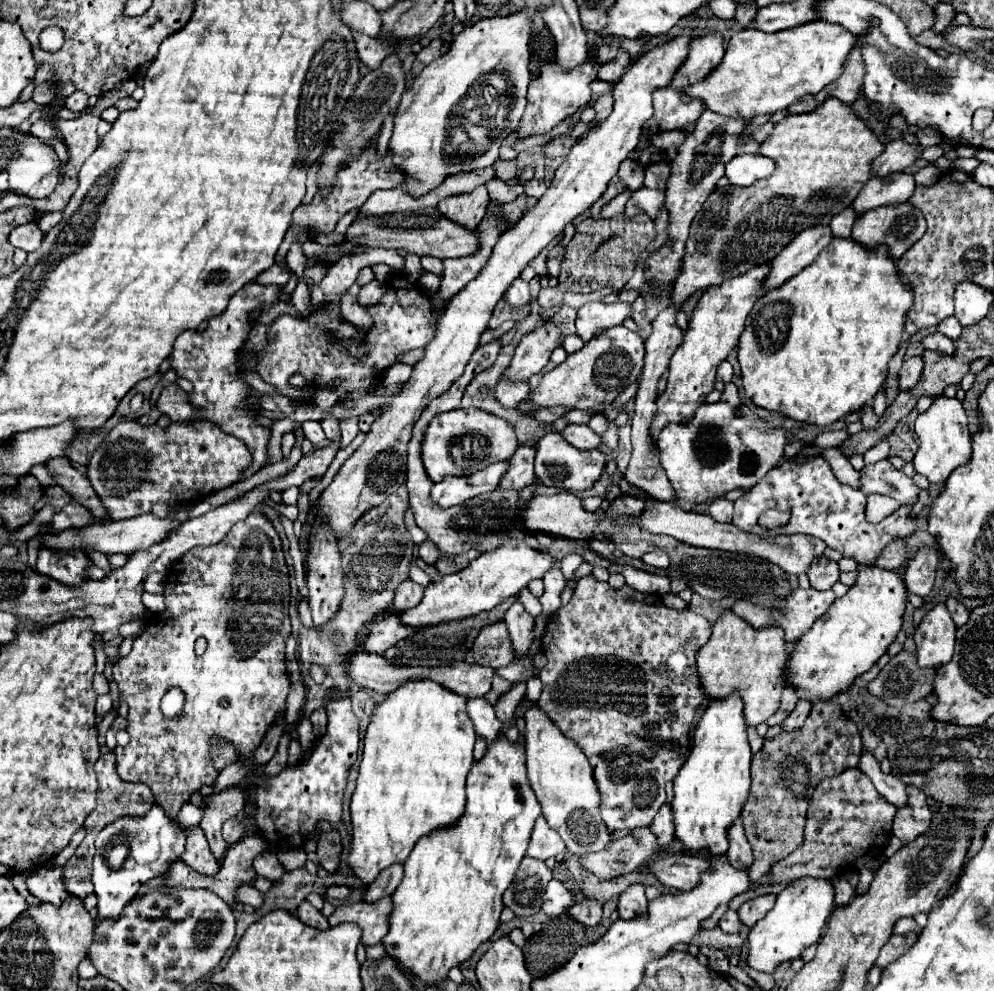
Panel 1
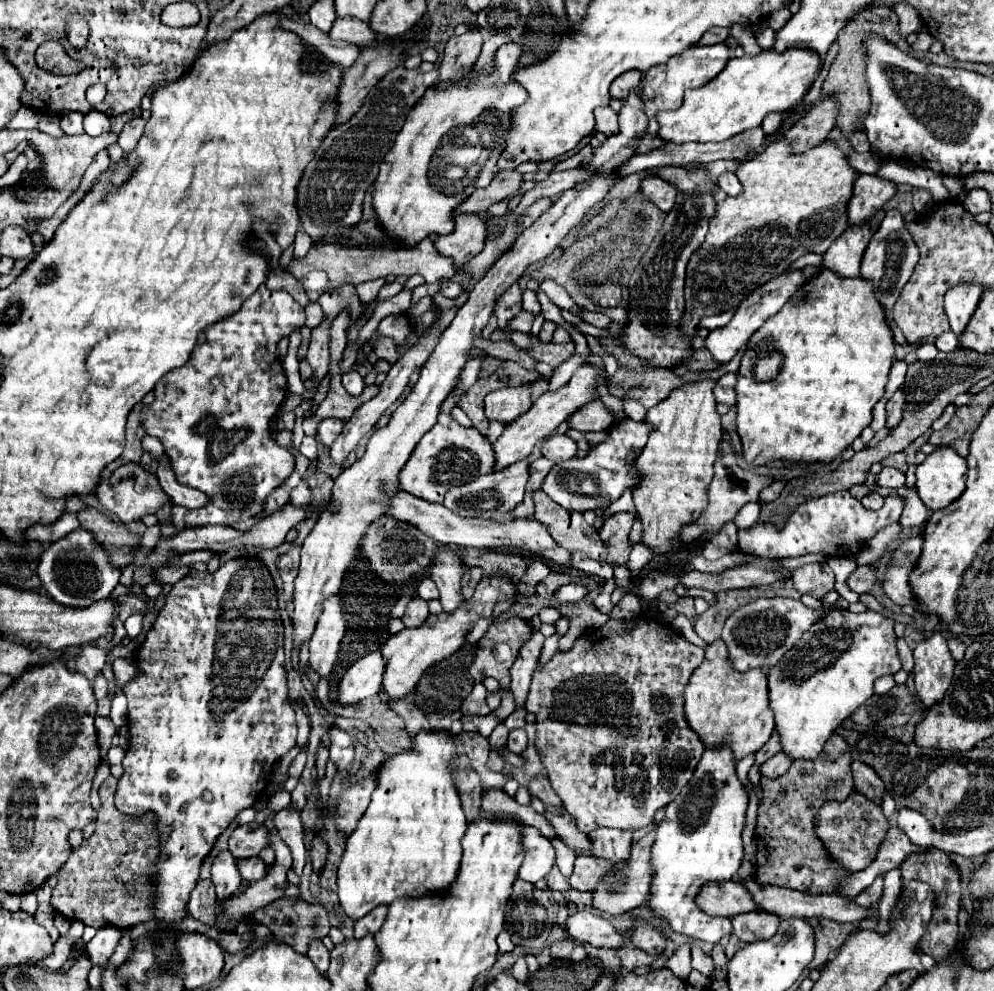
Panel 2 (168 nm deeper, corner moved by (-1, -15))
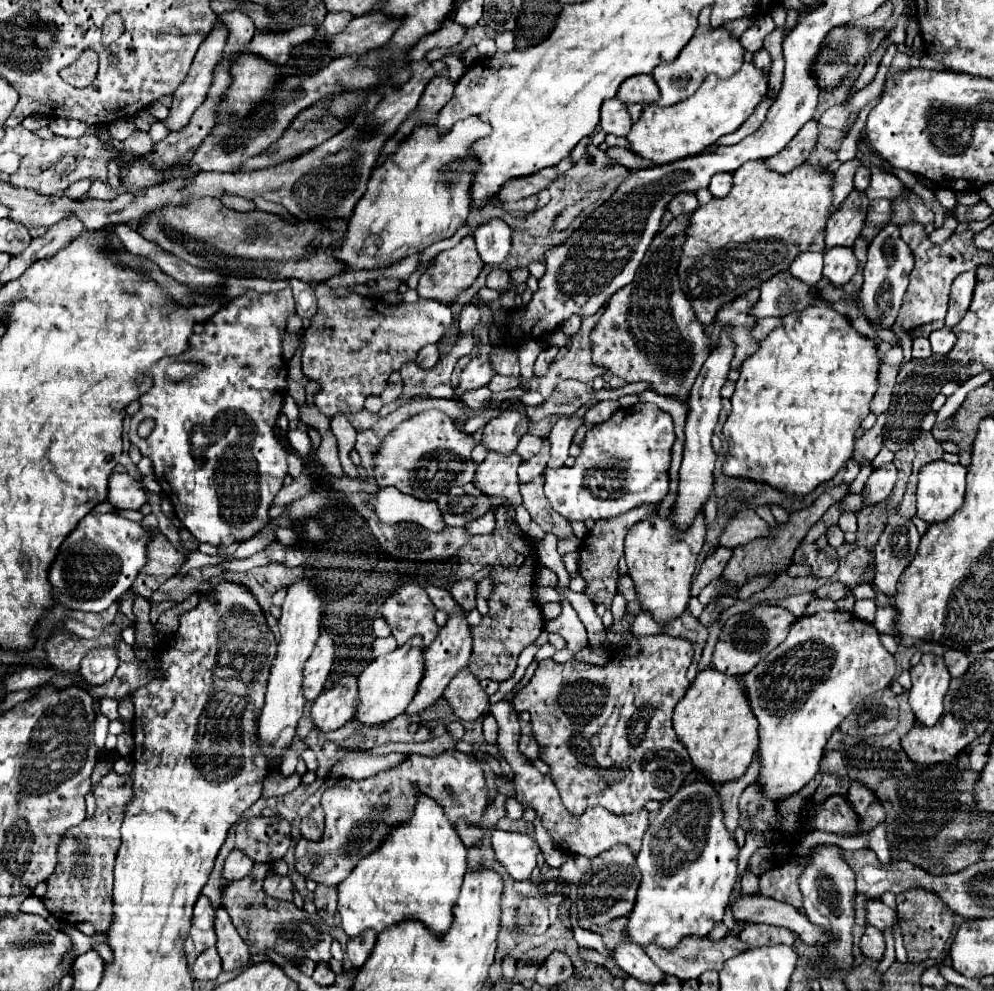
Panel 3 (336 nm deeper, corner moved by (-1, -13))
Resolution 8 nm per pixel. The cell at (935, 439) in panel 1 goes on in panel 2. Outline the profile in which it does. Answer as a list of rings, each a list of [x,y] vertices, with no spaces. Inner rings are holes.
[[[939,447],[917,465],[917,493],[933,513],[957,501],[965,491],[967,463],[951,447]]]

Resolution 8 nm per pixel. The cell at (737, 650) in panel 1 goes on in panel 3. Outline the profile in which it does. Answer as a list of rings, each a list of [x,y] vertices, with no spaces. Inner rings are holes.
[[[707,667],[697,673],[685,697],[673,711],[673,727],[681,737],[681,743],[687,745],[695,769],[713,783],[725,783],[741,777],[759,747],[759,725],[753,709],[749,709],[743,679],[729,677],[715,667]]]

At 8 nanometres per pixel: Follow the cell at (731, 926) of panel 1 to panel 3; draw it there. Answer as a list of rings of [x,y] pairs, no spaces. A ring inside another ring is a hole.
[[[697,775],[663,803],[643,835],[637,867],[643,873],[635,907],[629,915],[627,941],[641,947],[657,943],[671,949],[681,937],[707,937],[721,923],[737,881],[739,845],[725,825],[725,809],[717,785]]]

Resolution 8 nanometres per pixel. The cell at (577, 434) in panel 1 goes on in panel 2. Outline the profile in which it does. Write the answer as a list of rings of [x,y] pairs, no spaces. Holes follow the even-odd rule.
[[[551,435],[549,439],[543,441],[541,455],[559,463],[559,461],[569,461],[577,453],[577,443],[569,435]]]

